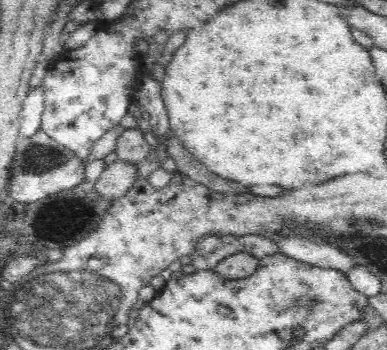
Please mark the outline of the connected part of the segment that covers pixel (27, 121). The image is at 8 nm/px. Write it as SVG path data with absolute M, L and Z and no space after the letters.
M36 86L24 100L24 108L19 118L20 138L32 138L42 131L42 116L46 108L46 98L43 86Z

